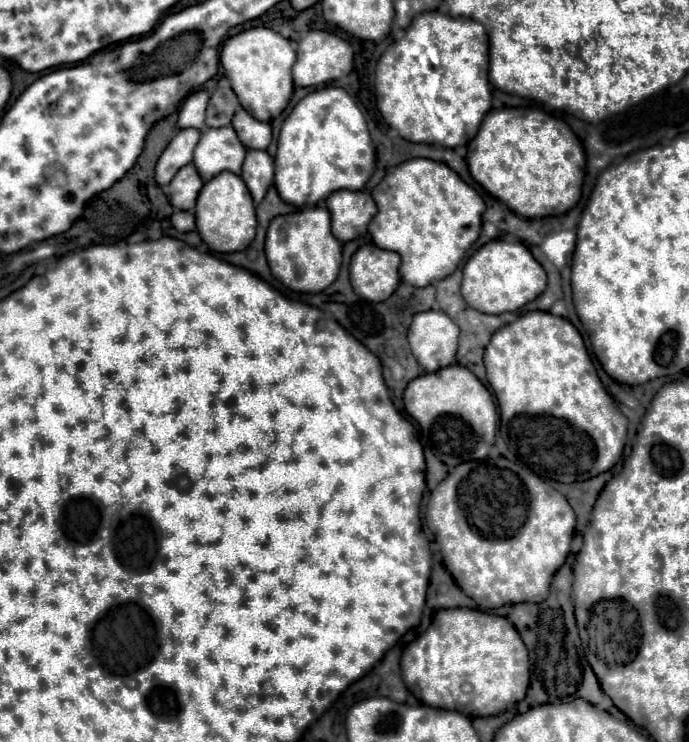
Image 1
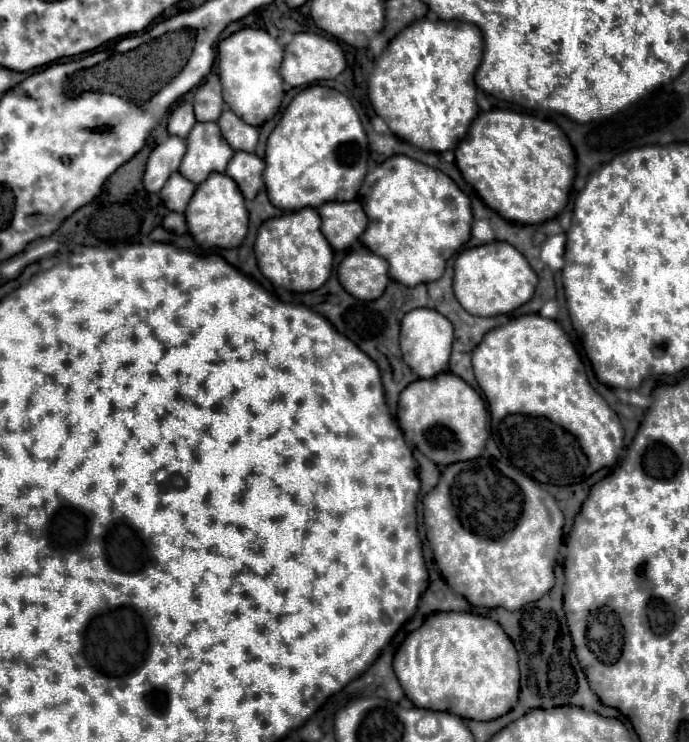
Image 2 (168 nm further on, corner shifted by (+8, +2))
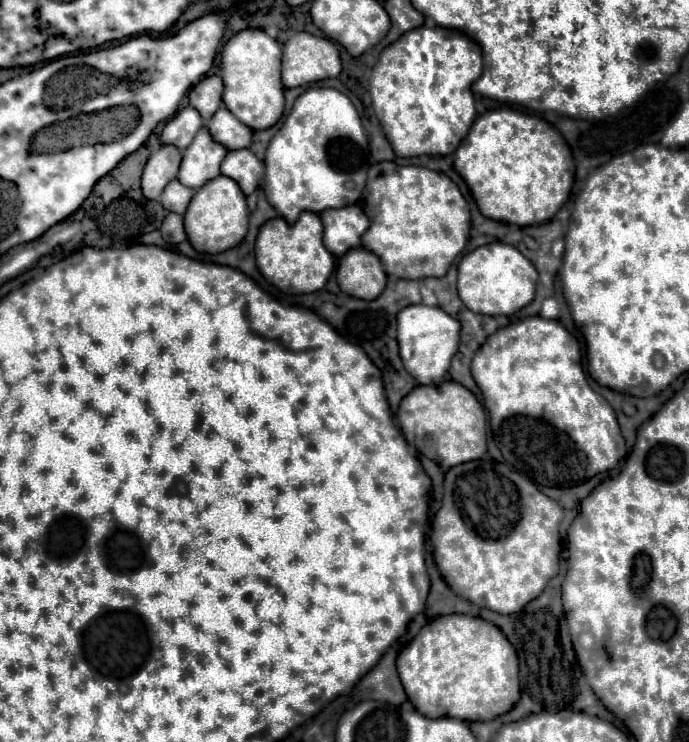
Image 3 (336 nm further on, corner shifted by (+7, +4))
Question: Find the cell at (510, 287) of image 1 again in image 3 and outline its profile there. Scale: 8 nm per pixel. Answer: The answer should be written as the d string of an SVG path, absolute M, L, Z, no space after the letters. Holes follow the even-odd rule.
M492 242L488 246L480 246L466 254L458 264L458 296L466 304L468 310L498 316L498 314L514 314L534 298L534 286L538 280L538 272L534 264L520 254L510 244Z

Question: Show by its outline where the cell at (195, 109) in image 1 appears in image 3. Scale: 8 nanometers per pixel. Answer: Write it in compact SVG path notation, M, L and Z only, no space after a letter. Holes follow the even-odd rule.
M186 106L178 110L164 126L160 140L164 144L176 144L180 150L184 150L196 136L196 132L204 126L202 116L196 112L196 108Z

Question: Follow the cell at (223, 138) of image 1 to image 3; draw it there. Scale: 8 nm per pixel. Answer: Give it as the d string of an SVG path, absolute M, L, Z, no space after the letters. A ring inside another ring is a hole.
M206 126L198 130L192 144L184 150L178 180L188 184L188 188L200 188L208 180L220 176L220 164L226 156L226 148L216 142Z

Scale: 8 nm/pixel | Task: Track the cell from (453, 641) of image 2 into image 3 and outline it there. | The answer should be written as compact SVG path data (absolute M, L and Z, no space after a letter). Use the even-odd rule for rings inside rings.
M450 614L438 616L428 622L407 646L403 647L396 660L396 668L408 700L414 708L428 718L460 718L468 722L494 720L506 714L520 700L520 678L518 678L518 656L508 638L498 626L478 616Z

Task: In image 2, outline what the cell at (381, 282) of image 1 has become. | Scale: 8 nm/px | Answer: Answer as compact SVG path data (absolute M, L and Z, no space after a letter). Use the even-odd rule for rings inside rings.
M365 246L351 250L339 266L339 282L351 296L373 302L389 284L387 262Z

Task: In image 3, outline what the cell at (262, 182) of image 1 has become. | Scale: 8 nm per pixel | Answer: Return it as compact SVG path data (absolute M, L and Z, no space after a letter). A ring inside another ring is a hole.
M244 148L244 150L228 152L220 170L224 176L236 180L242 192L250 196L258 188L258 182L264 174L264 164L248 148Z

